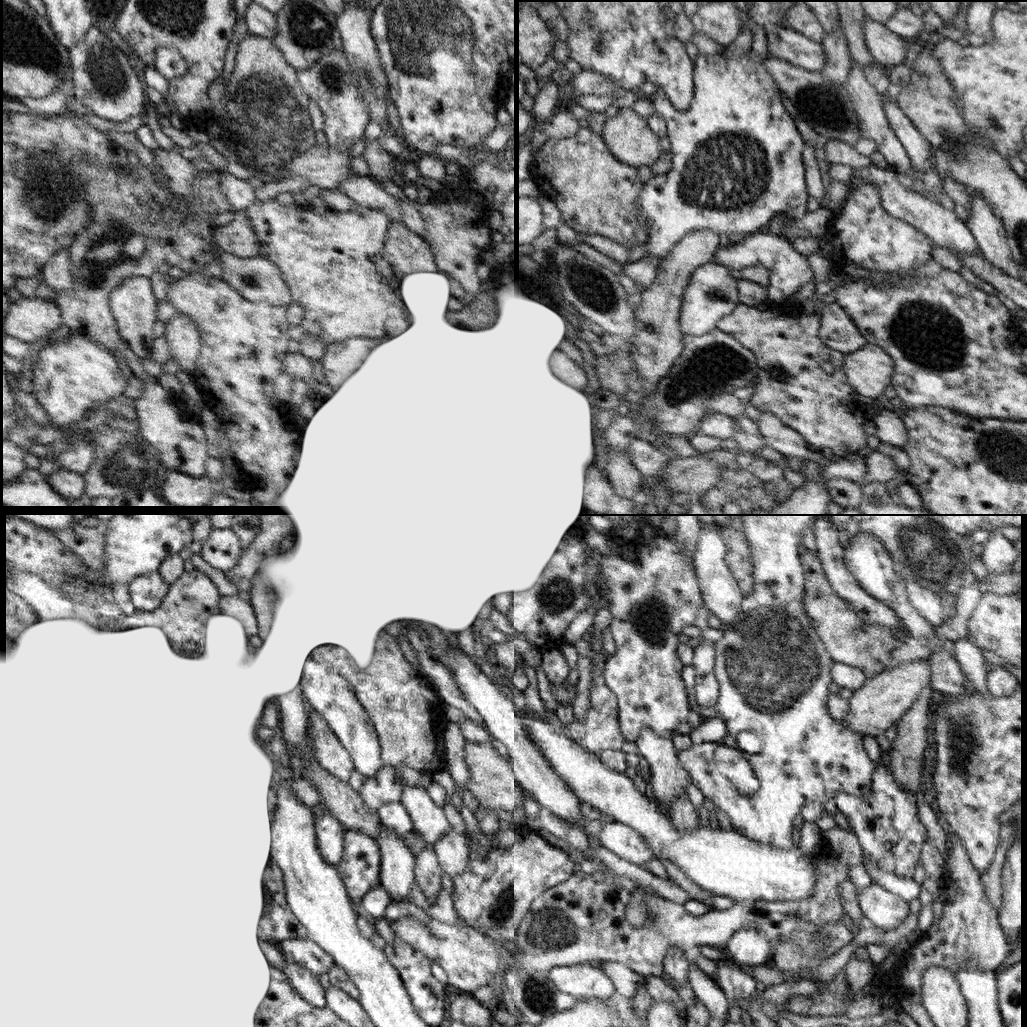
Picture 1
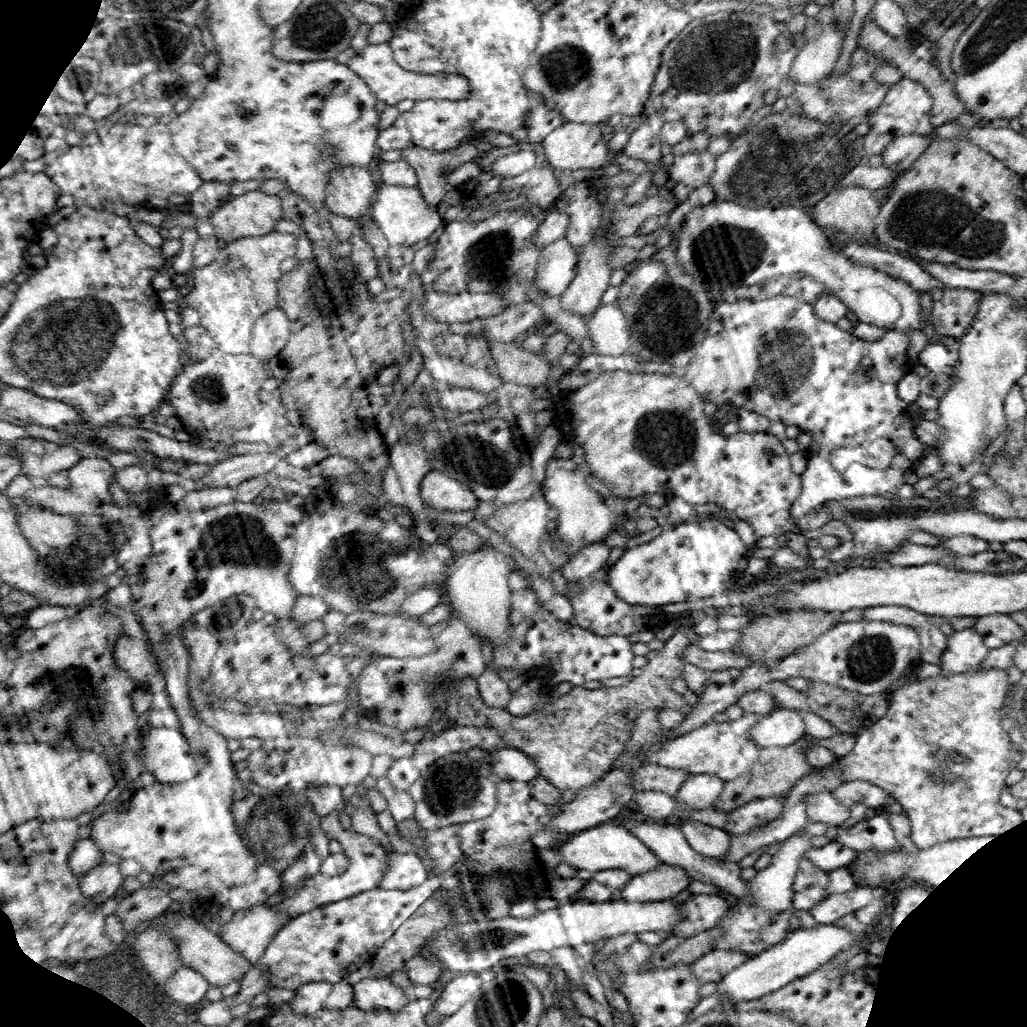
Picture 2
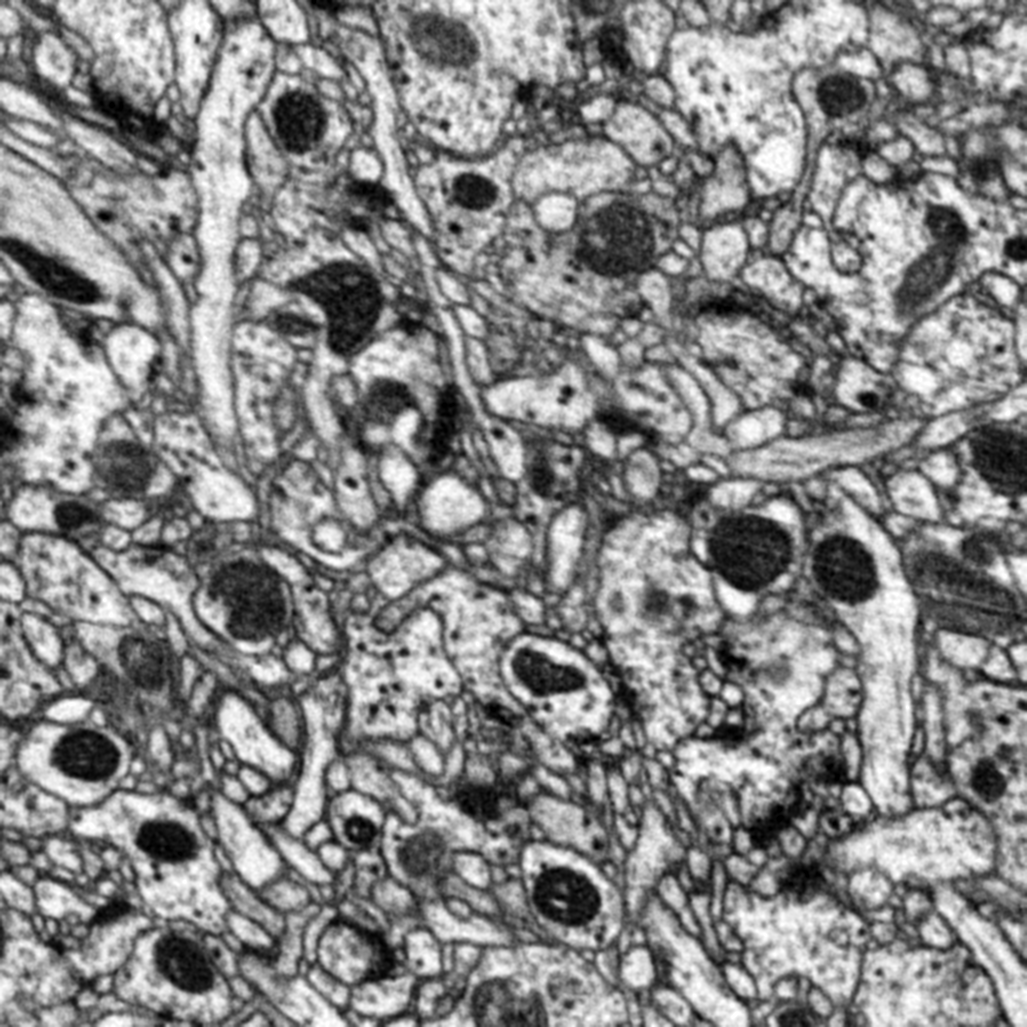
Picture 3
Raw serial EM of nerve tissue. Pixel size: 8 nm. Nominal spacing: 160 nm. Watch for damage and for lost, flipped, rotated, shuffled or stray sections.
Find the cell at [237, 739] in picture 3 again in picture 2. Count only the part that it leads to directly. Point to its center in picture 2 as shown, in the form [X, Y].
[609, 846]

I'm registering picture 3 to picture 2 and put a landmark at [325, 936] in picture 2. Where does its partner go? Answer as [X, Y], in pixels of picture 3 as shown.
[53, 563]

